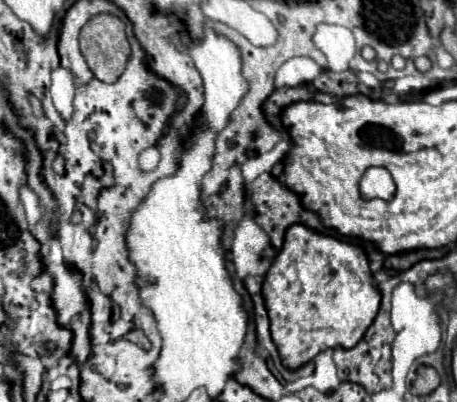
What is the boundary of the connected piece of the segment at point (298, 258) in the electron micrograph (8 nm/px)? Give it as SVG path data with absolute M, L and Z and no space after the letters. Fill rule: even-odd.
M294 224L294 228L286 230L284 246L276 254L270 270L264 276L262 296L270 318L270 334L280 352L282 364L288 370L298 370L306 362L310 362L316 354L328 348L352 348L364 336L366 328L374 322L380 306L380 292L376 290L368 266L368 258L360 246L342 242L332 236L324 236L318 232L310 232L310 228L302 228L302 224Z

